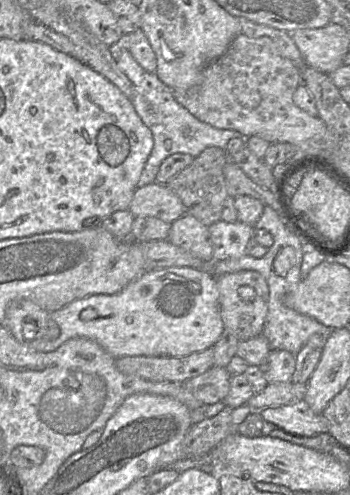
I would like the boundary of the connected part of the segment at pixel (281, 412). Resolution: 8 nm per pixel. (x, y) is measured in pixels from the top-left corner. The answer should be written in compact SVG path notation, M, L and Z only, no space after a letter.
M304 400L293 405L268 407L262 409L259 414L267 422L294 436L328 433L328 424L322 414L314 413Z

